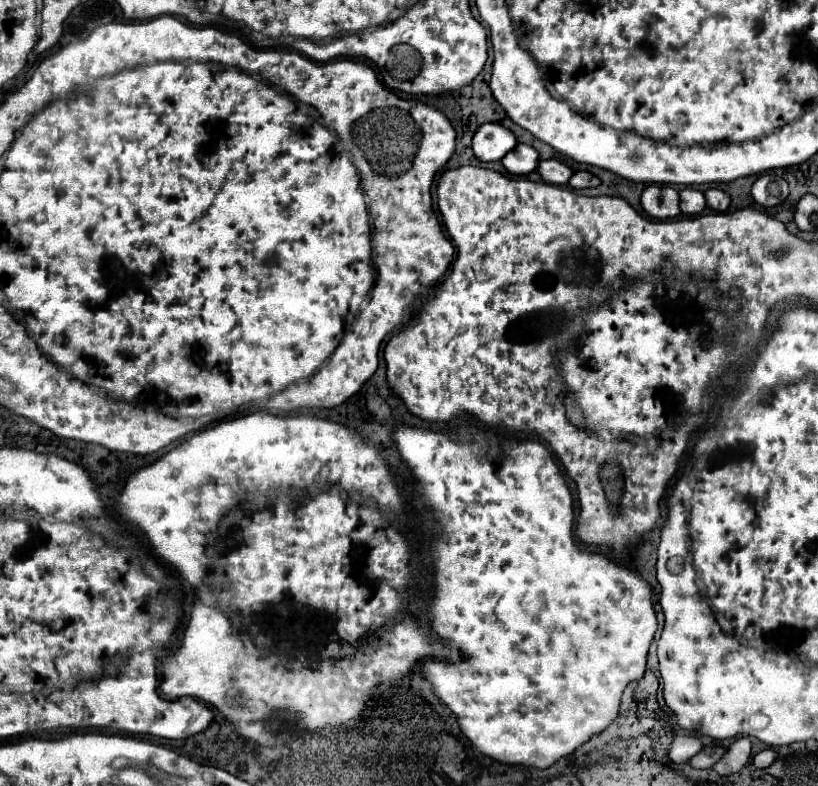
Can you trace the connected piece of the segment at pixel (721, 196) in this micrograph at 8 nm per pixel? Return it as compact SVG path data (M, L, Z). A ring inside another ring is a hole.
M708 189L708 191L704 193L704 197L706 197L708 207L712 207L714 211L726 211L728 205L730 205L728 193L724 193L724 191L720 191L720 189Z

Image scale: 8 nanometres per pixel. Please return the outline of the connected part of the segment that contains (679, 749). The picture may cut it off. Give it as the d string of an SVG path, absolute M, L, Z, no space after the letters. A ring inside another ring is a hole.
M676 735L668 749L668 759L672 763L686 763L702 749L702 741L694 735Z

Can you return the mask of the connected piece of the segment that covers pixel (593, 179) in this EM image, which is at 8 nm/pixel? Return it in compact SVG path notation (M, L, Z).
M578 171L570 179L572 189L586 189L586 187L598 187L598 185L600 185L600 179L588 171Z

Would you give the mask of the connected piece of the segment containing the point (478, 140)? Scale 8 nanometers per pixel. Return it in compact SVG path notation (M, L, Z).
M498 123L480 125L472 139L474 155L480 161L500 161L514 147L516 147L514 133Z

